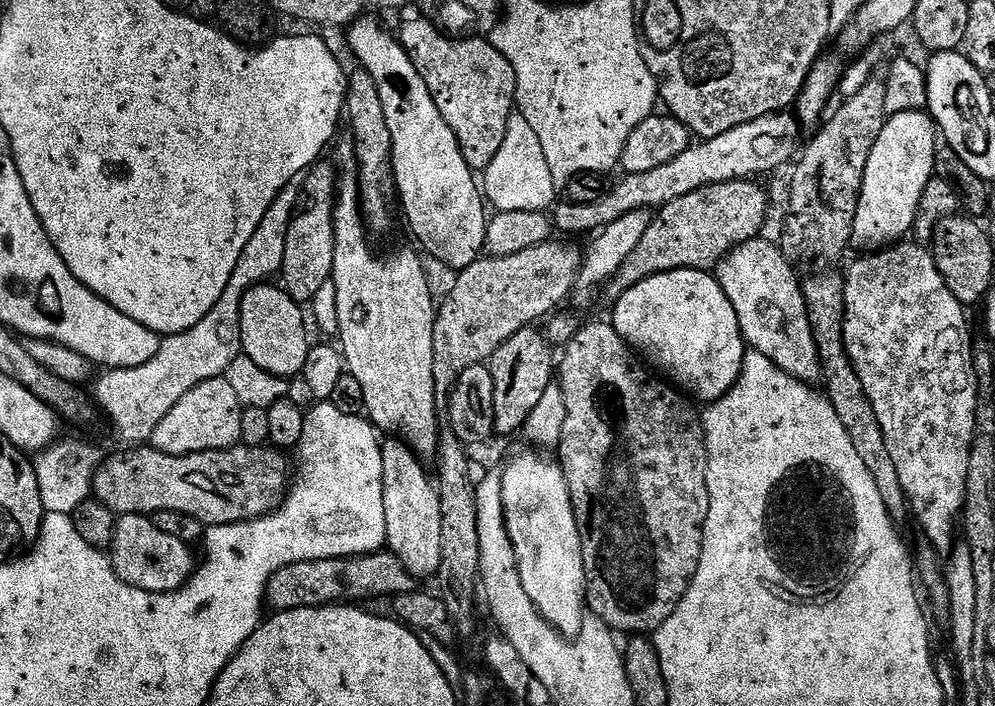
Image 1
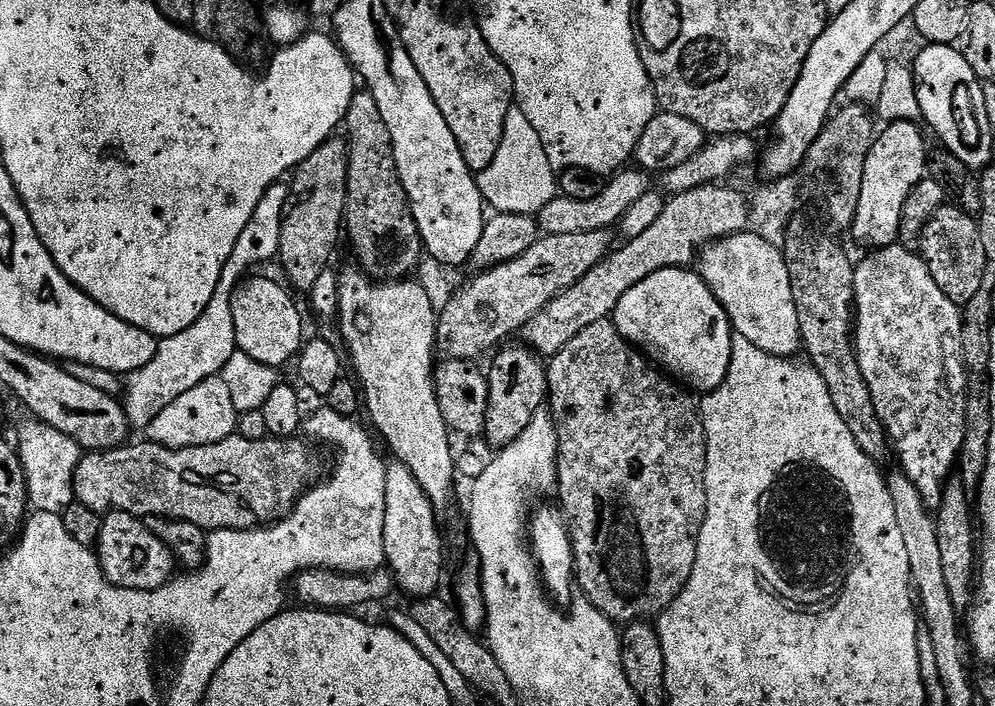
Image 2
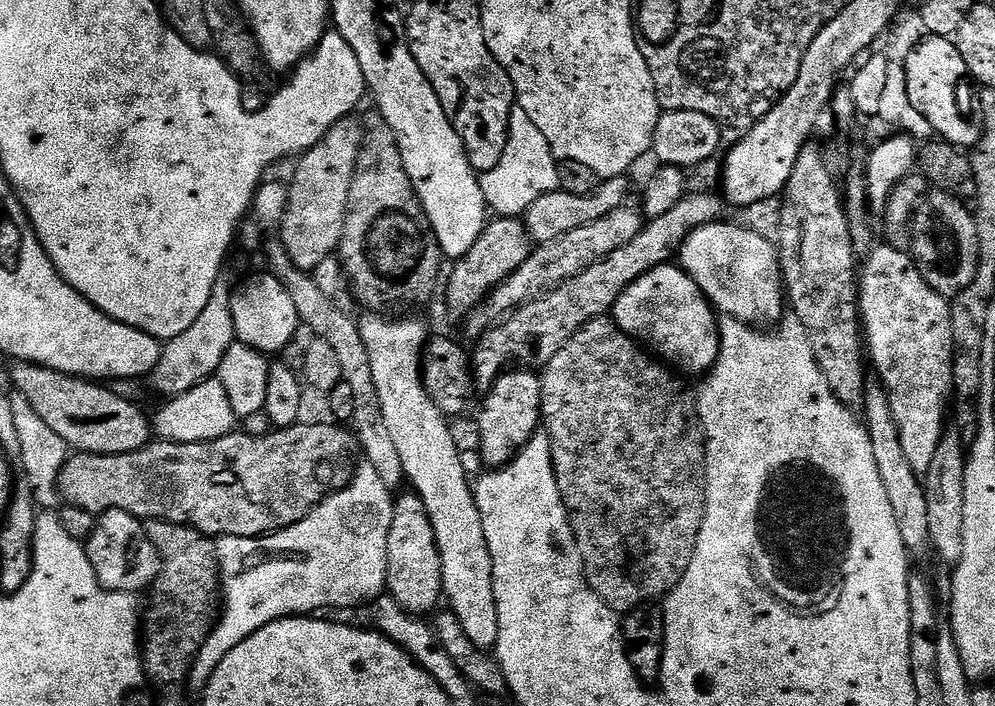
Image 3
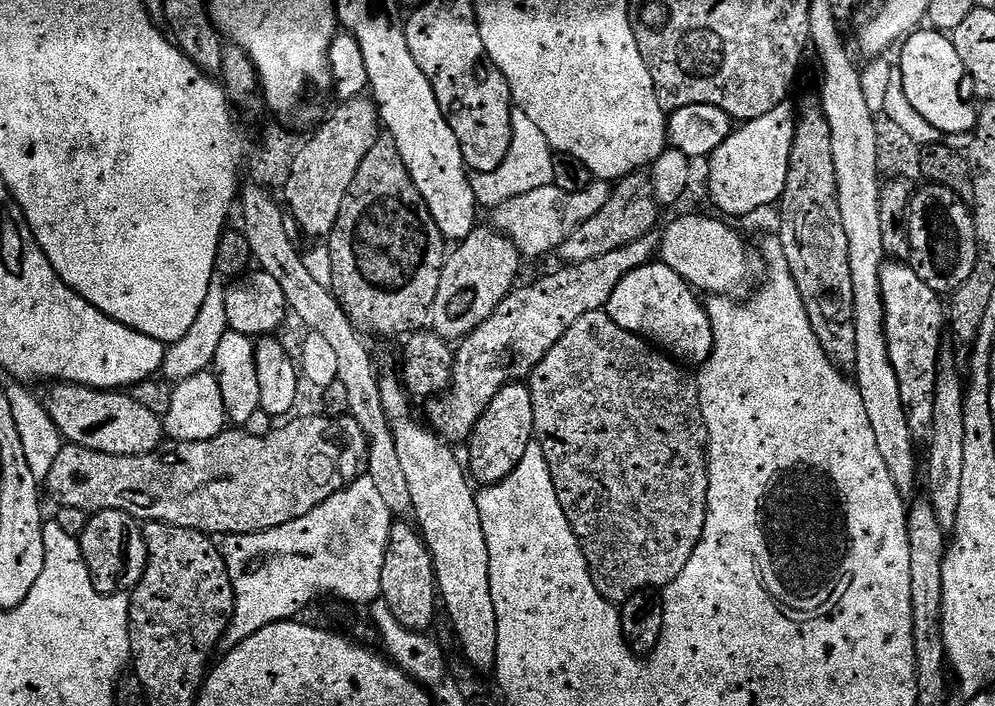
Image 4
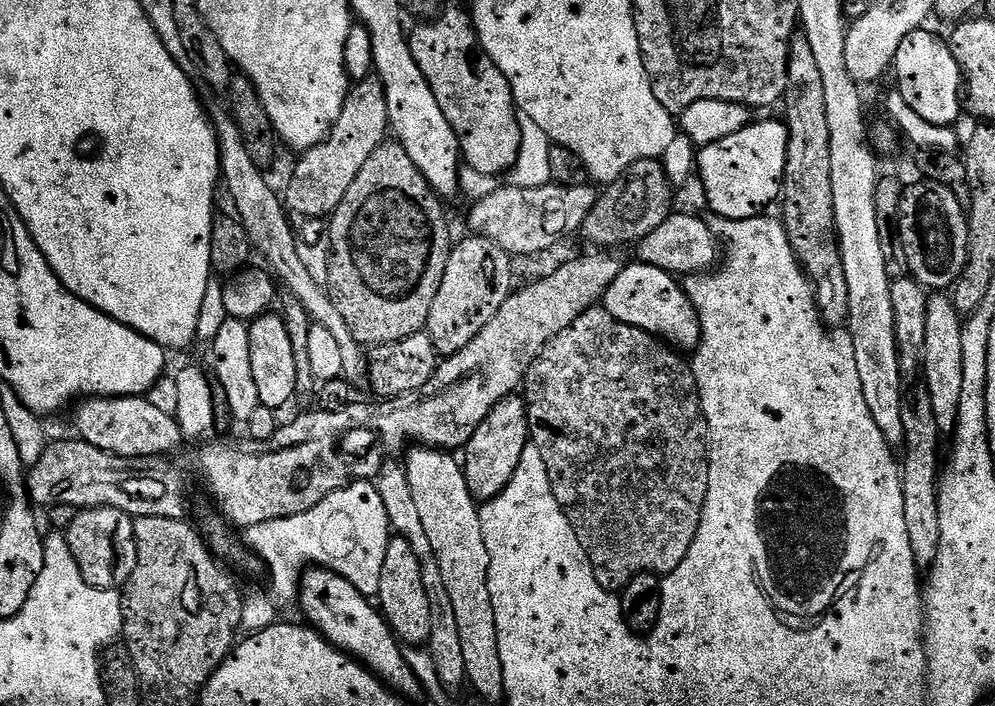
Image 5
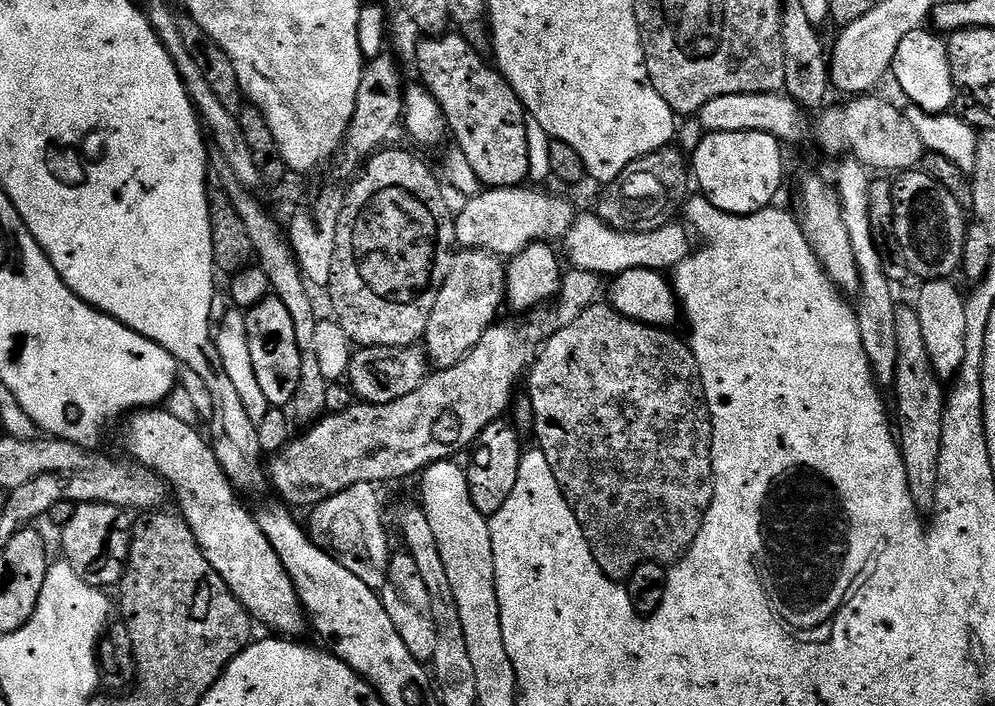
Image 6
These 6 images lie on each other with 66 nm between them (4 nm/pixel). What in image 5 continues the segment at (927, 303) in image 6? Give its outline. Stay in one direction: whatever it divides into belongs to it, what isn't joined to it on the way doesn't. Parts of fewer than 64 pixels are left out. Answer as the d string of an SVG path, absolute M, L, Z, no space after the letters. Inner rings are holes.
M944 294L929 295L926 306L926 342L922 353L923 387L930 394L930 406L934 422L941 434L952 434L956 430L956 421L960 418L962 402L962 378L964 377L964 355L962 354L961 314L955 309L951 299Z

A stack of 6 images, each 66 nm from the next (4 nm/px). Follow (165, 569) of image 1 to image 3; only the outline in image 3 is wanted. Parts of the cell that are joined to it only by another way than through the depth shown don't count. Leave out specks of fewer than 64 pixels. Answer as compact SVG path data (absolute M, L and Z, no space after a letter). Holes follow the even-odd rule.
M112 508L109 512L101 512L95 517L93 530L86 539L86 551L90 566L94 566L94 574L102 587L111 592L130 592L140 594L140 591L149 589L155 583L156 575L160 572L160 556L154 550L150 538L144 532L144 524L137 517Z

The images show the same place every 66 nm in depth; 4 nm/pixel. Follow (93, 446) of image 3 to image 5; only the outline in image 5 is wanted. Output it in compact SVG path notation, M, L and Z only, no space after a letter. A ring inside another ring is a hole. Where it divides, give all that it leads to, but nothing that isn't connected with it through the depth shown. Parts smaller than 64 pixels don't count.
M144 396L89 399L76 412L75 435L98 450L124 456L128 460L172 454L168 452L186 440L175 415L159 411Z

